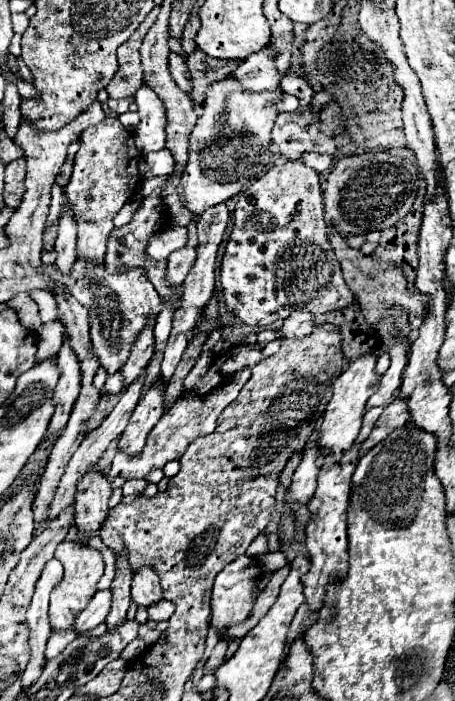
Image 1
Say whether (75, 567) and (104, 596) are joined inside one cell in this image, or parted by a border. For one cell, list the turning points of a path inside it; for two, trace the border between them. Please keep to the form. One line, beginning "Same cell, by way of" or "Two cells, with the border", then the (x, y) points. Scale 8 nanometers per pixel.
Two cells, with the border (71, 630), (76, 613), (84, 610), (84, 607), (96, 594), (97, 590)

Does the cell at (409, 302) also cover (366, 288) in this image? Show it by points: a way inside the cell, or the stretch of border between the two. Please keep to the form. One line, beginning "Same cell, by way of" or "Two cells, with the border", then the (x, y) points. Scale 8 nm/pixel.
Same cell, by way of (388, 293)

